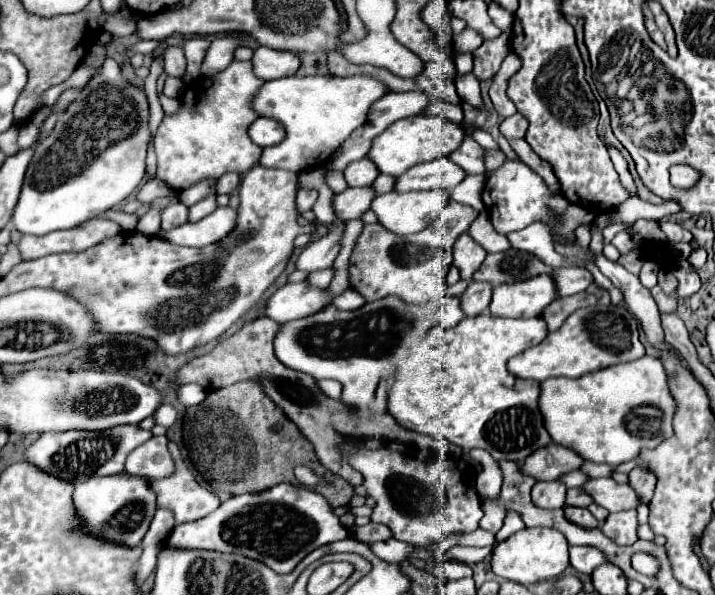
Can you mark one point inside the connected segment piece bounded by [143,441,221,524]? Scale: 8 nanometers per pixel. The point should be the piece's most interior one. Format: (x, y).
(179, 492)

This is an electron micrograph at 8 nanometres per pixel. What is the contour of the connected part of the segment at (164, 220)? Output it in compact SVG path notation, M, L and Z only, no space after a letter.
M181 202L170 203L161 212L161 228L169 230L188 222L189 209Z

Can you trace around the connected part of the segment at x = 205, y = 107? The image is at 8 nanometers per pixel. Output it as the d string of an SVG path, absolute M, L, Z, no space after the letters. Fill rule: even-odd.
M233 60L223 72L213 78L201 78L189 84L183 92L183 106L177 114L165 116L155 134L157 178L185 190L203 178L219 178L225 172L245 174L257 164L261 148L247 136L247 126L259 116L251 110L251 98L263 84L253 70L251 62Z

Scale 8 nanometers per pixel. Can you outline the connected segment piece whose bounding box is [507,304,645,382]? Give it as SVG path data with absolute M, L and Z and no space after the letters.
M601 306L579 308L573 312L559 330L549 332L543 342L531 346L523 354L507 362L507 370L523 380L543 382L547 378L581 378L587 372L595 372L613 364L631 362L645 354L643 344L639 342L637 318L623 306Z

